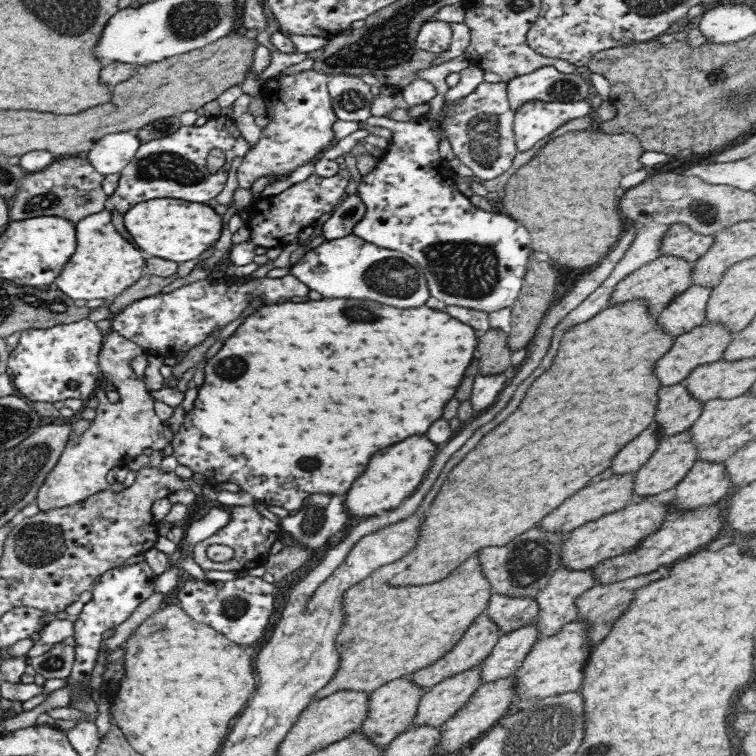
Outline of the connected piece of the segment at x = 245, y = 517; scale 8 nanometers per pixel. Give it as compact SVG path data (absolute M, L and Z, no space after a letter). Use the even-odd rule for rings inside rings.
M235 506L229 510L230 520L218 530L210 531L209 535L195 544L192 550L192 558L196 564L203 570L218 571L241 571L256 566L262 566L268 557L271 556L271 547L279 542L281 525L276 525L272 520L262 515L254 506ZM212 545L230 547L232 549L232 558L226 562L214 562L207 555L207 548Z

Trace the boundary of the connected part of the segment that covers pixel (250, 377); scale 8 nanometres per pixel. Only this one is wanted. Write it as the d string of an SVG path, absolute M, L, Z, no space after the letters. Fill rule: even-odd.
M310 300L310 302L284 302L284 304L270 304L268 308L262 308L262 314L250 314L246 322L240 324L240 328L229 336L220 352L216 352L210 360L204 364L204 384L197 392L196 404L186 412L183 422L171 442L173 453L178 462L188 466L192 472L202 472L214 483L234 482L240 490L254 496L256 502L280 506L291 513L297 511L306 492L330 492L330 494L344 494L352 482L358 478L358 472L364 470L372 458L374 452L380 448L386 448L390 444L396 444L408 436L424 434L432 422L436 422L442 416L442 410L450 398L454 398L456 388L460 386L466 368L470 366L470 360L474 356L476 348L476 336L472 327L454 320L446 312L438 312L426 306L420 308L390 308L386 304L378 302L366 302L366 300Z

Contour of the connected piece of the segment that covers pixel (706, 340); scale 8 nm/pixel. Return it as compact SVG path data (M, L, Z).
M705 322L704 324L693 328L690 332L685 332L676 337L670 352L666 352L666 356L662 356L654 368L658 380L662 386L670 386L670 384L680 384L683 380L700 365L712 364L713 362L720 361L726 346L730 344L733 335L730 331L720 325L720 323Z

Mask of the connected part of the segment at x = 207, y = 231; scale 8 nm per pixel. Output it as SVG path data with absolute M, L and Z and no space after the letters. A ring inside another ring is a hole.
M152 199L132 206L123 214L123 225L139 250L175 263L198 258L218 240L221 216L212 206L182 199Z

